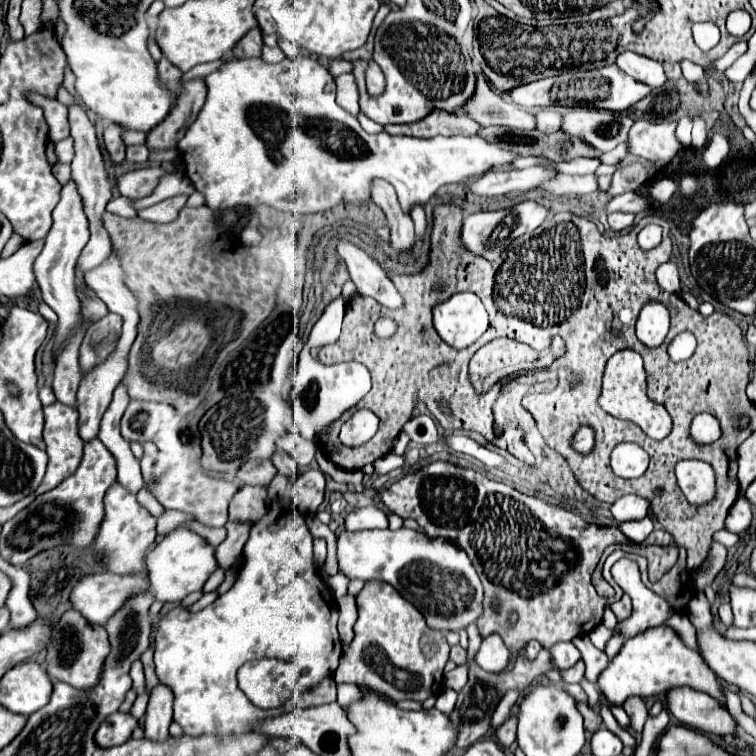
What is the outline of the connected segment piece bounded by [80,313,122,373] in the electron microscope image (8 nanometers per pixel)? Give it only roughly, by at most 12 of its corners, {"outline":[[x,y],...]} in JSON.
{"outline":[[122,317],[96,321],[80,347],[82,373],[114,349]]}

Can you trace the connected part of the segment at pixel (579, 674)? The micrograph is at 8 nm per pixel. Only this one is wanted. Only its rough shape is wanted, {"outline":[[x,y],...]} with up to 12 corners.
{"outline":[[584,663],[560,671],[564,683],[578,683],[584,677]]}

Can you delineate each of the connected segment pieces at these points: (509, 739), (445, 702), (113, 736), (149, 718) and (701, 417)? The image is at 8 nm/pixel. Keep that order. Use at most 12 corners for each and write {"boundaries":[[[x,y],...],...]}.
{"boundaries":[[[512,715],[496,729],[496,739],[504,749],[516,741],[516,721]],[[450,687],[438,693],[434,707],[452,713],[456,691]],[[130,713],[110,715],[94,735],[108,749],[130,739],[138,721]],[[164,683],[148,691],[144,731],[164,741],[172,723],[174,693]],[[710,413],[692,419],[690,433],[698,445],[714,443],[720,425]]]}

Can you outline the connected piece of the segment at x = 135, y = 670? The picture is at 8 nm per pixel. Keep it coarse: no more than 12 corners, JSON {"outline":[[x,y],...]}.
{"outline":[[142,663],[132,665],[132,689],[140,695],[146,689]]}

